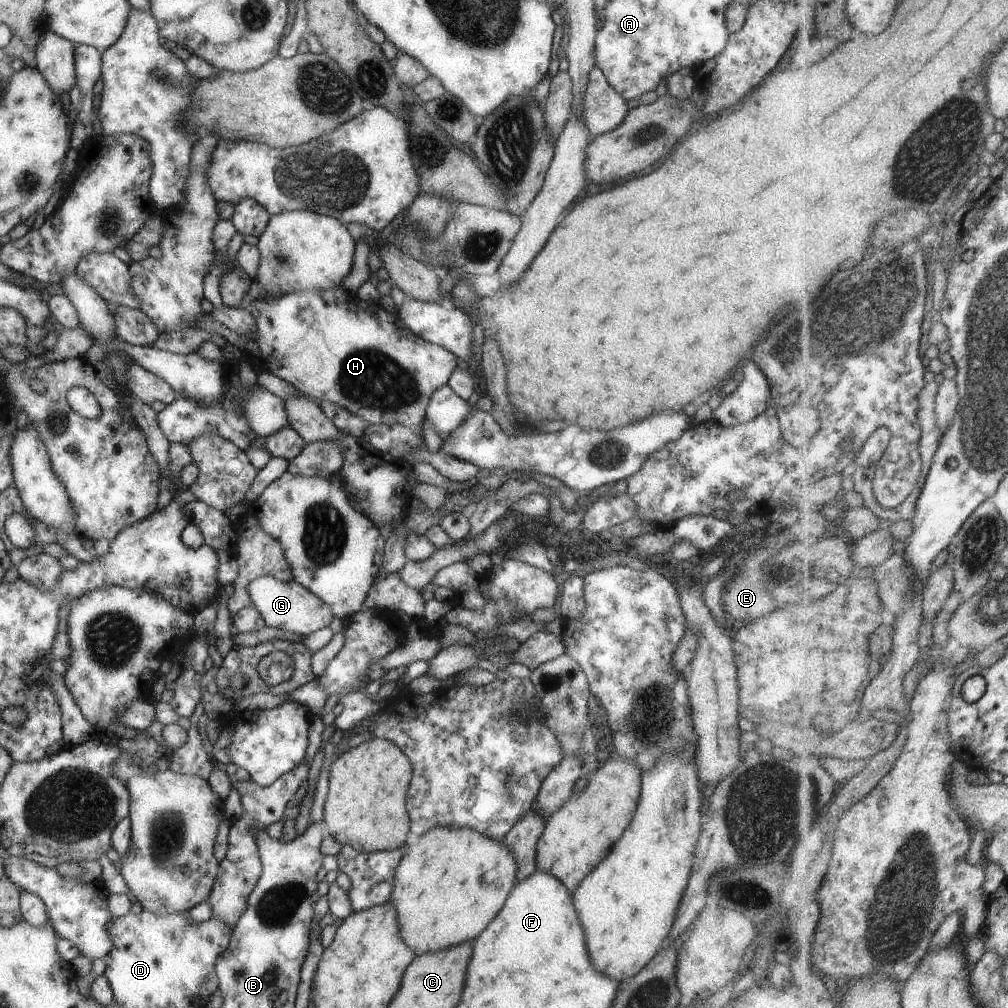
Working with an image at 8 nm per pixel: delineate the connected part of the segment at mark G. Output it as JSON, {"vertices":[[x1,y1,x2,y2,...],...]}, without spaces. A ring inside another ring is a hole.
{"vertices":[[263,575,246,586,250,604,257,609,267,627,295,632,306,637,321,627,327,627,333,618,331,609,306,588,295,581,281,582,275,577]]}

